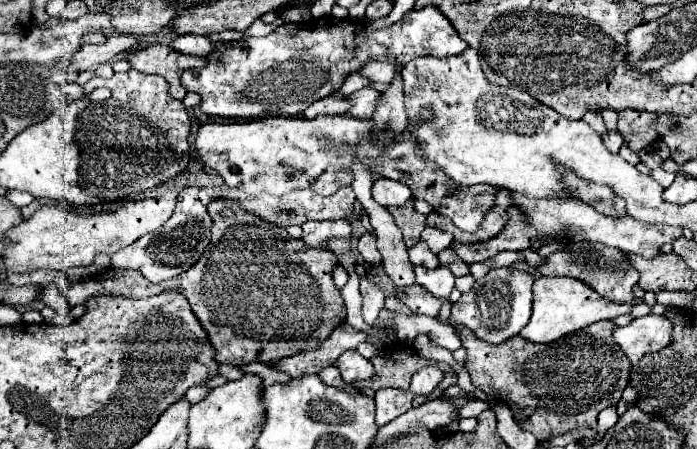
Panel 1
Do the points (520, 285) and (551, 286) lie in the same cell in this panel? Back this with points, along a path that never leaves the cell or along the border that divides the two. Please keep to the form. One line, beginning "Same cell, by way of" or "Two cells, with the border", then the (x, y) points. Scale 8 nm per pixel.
Two cells, with the border (520, 336), (520, 332), (527, 326), (527, 323), (529, 323), (529, 319), (531, 318), (531, 314), (533, 312), (532, 286), (534, 284), (534, 280)

